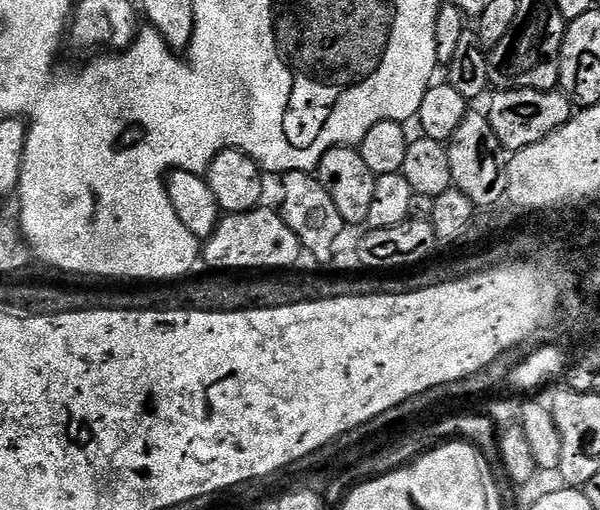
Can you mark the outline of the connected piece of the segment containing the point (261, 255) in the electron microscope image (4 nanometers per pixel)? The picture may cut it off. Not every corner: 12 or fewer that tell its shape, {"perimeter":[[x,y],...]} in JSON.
{"perimeter":[[281,211],[226,214],[200,248],[210,270],[293,269]]}

